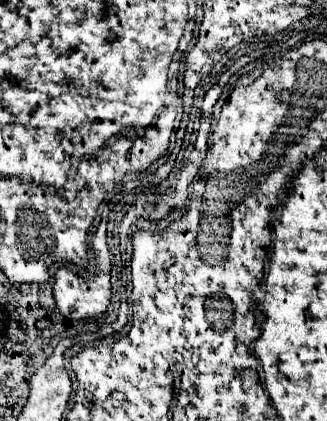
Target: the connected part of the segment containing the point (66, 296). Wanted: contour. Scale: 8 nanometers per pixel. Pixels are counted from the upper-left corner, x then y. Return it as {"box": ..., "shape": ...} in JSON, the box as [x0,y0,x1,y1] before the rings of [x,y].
{"box":[53,267,111,319],"shape":[[[61,267],[55,273],[53,295],[57,309],[67,319],[99,319],[111,299],[109,273],[97,271],[93,281],[87,281],[73,271]]]}

